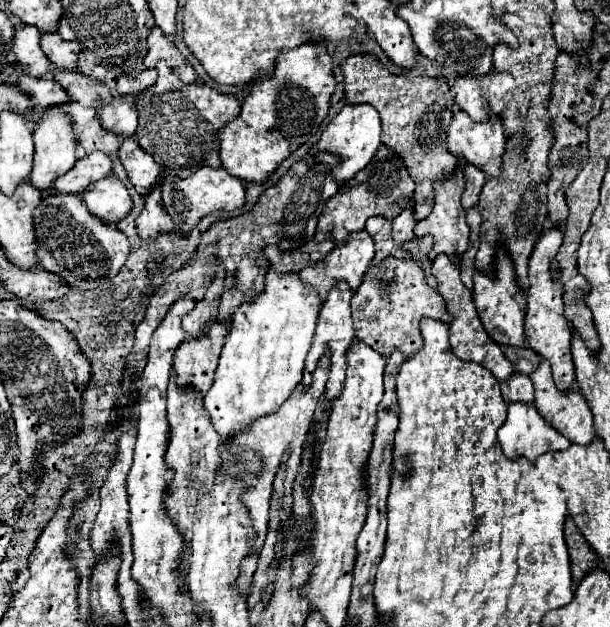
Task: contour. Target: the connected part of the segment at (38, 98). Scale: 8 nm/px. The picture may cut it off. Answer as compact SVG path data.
M24 74L18 82L18 88L32 96L34 104L38 110L46 110L50 106L60 106L66 102L72 102L72 98L64 92L64 88L56 80L46 80L46 78L32 78Z

